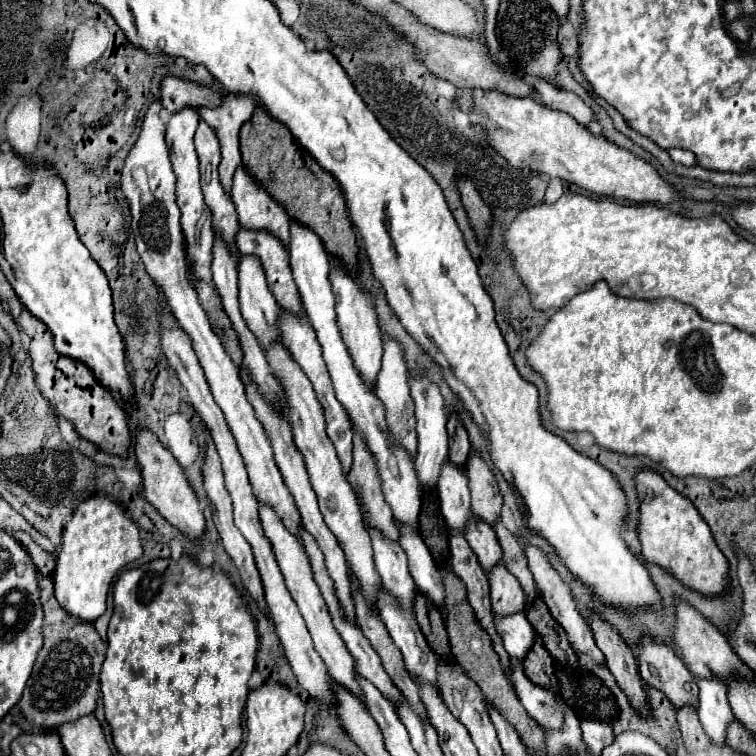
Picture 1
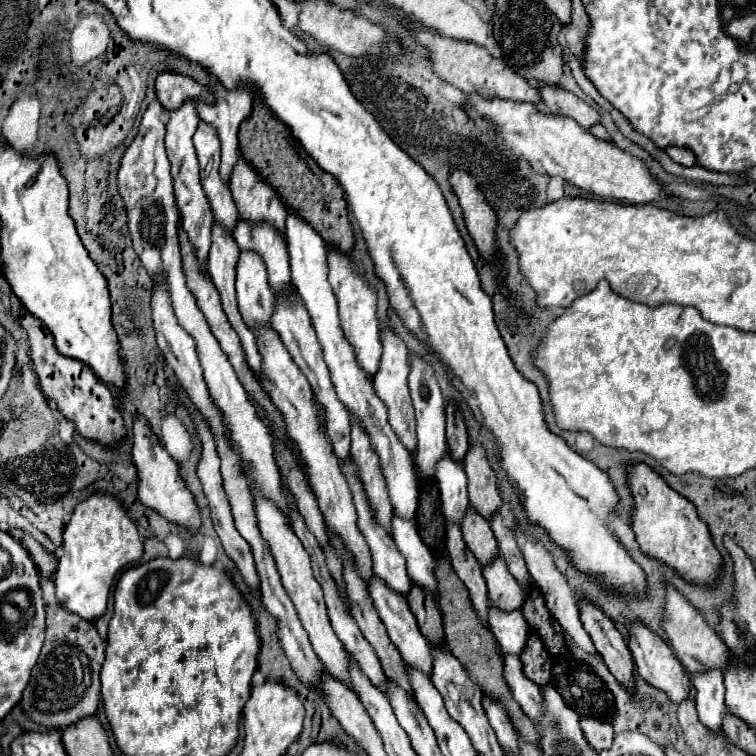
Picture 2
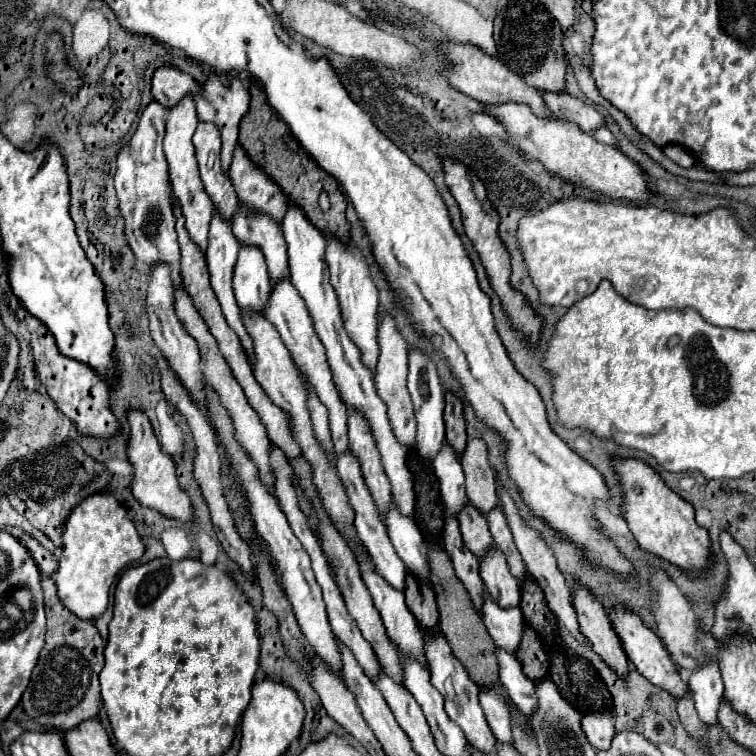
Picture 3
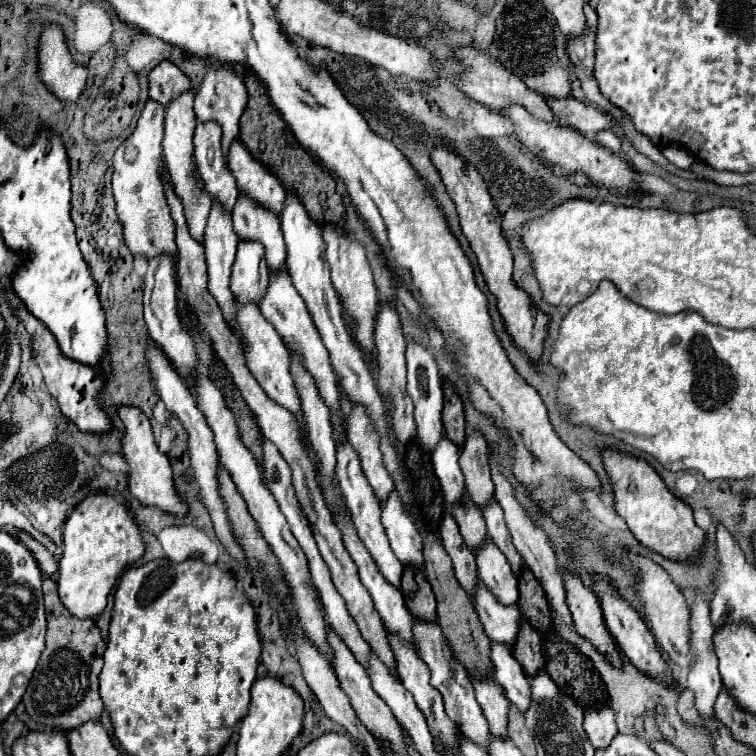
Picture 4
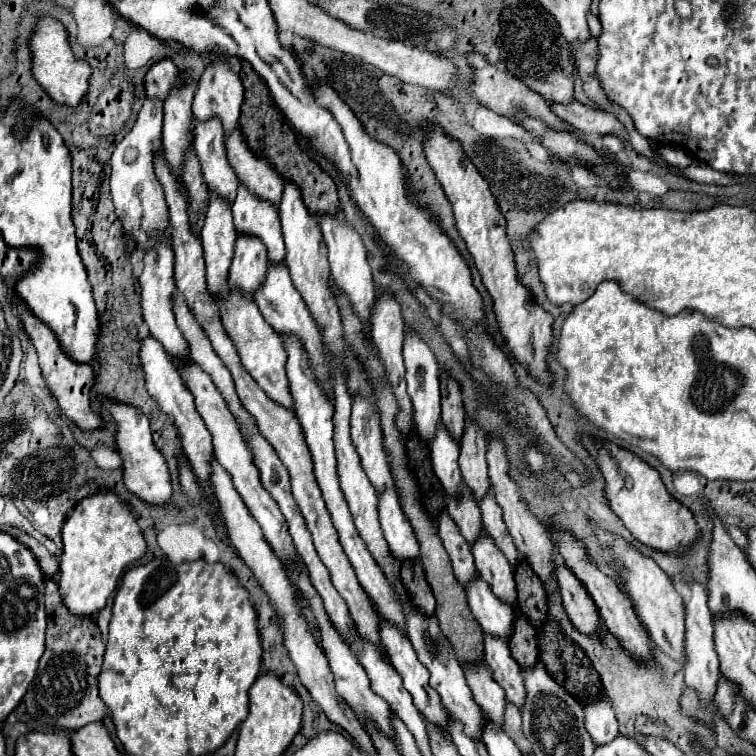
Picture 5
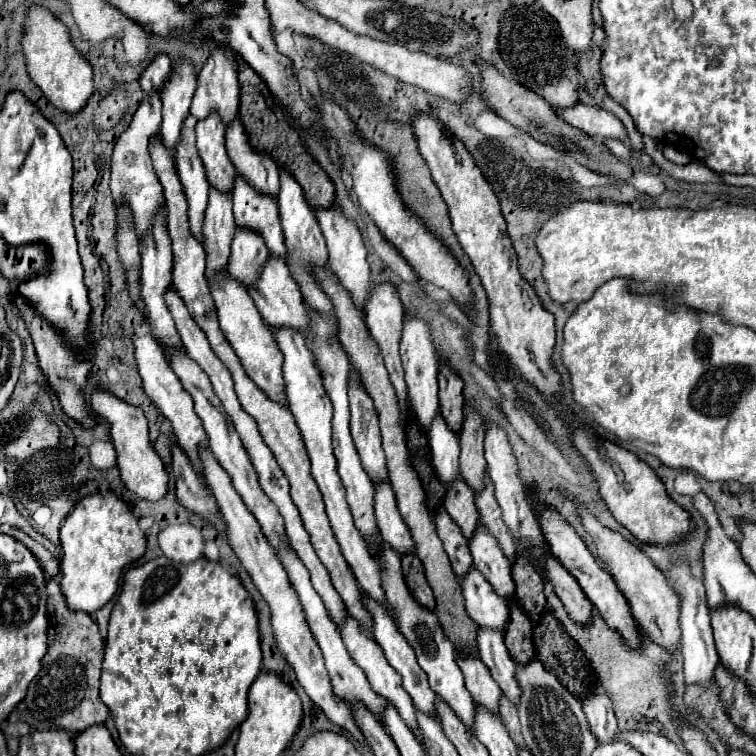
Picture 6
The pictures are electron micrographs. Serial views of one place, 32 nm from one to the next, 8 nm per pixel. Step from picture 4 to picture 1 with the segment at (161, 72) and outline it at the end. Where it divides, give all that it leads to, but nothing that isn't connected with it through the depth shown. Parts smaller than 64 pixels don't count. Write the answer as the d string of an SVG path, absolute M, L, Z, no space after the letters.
M164 76L160 80L160 102L168 112L178 112L186 106L214 108L220 104L220 94L214 88L200 86L186 78Z

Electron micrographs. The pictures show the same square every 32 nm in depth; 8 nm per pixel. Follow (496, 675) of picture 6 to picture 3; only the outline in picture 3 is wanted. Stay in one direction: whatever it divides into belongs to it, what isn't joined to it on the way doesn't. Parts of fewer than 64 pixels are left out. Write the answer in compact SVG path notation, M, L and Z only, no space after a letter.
M496 646L496 662L500 664L500 684L506 688L512 704L524 714L530 716L536 708L536 694L534 694L534 682L528 680L522 672L520 662L514 654L504 652L504 648Z

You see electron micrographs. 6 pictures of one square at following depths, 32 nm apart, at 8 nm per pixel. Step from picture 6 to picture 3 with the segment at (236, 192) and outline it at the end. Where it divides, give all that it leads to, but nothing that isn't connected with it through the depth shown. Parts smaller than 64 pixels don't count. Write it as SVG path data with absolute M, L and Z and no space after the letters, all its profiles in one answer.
M236 210L232 230L240 244L256 244L262 248L272 282L288 276L286 242L276 220L268 220L268 216L248 216L248 212Z

